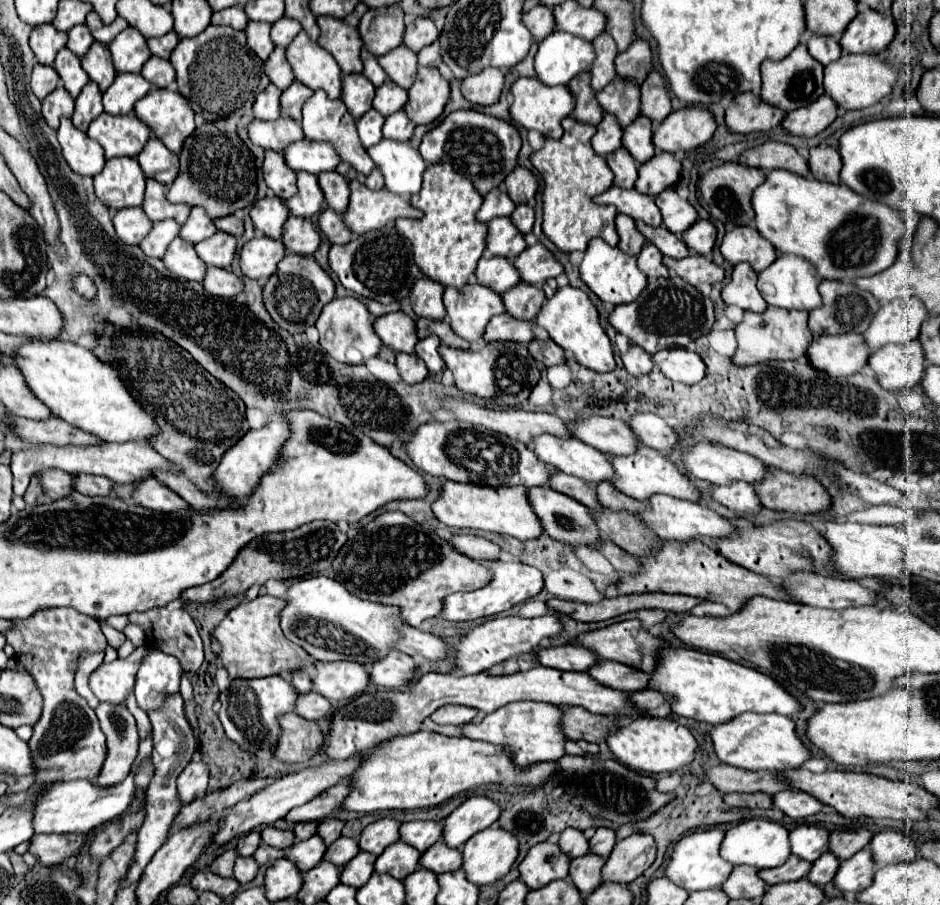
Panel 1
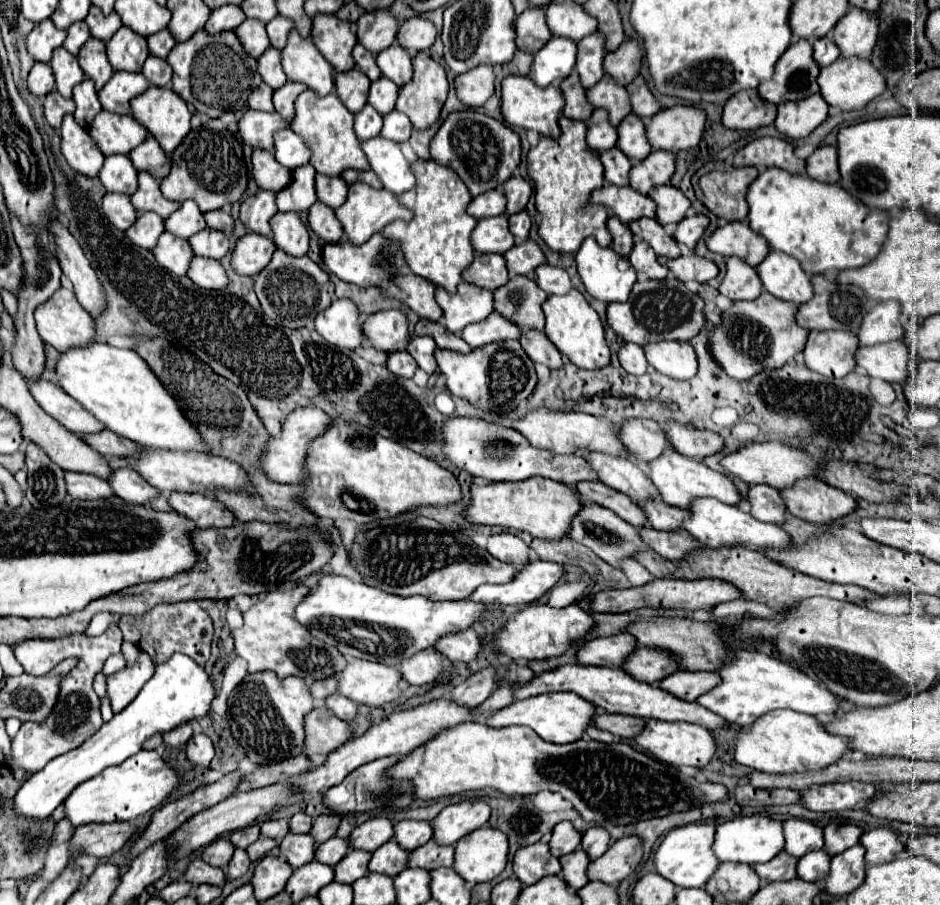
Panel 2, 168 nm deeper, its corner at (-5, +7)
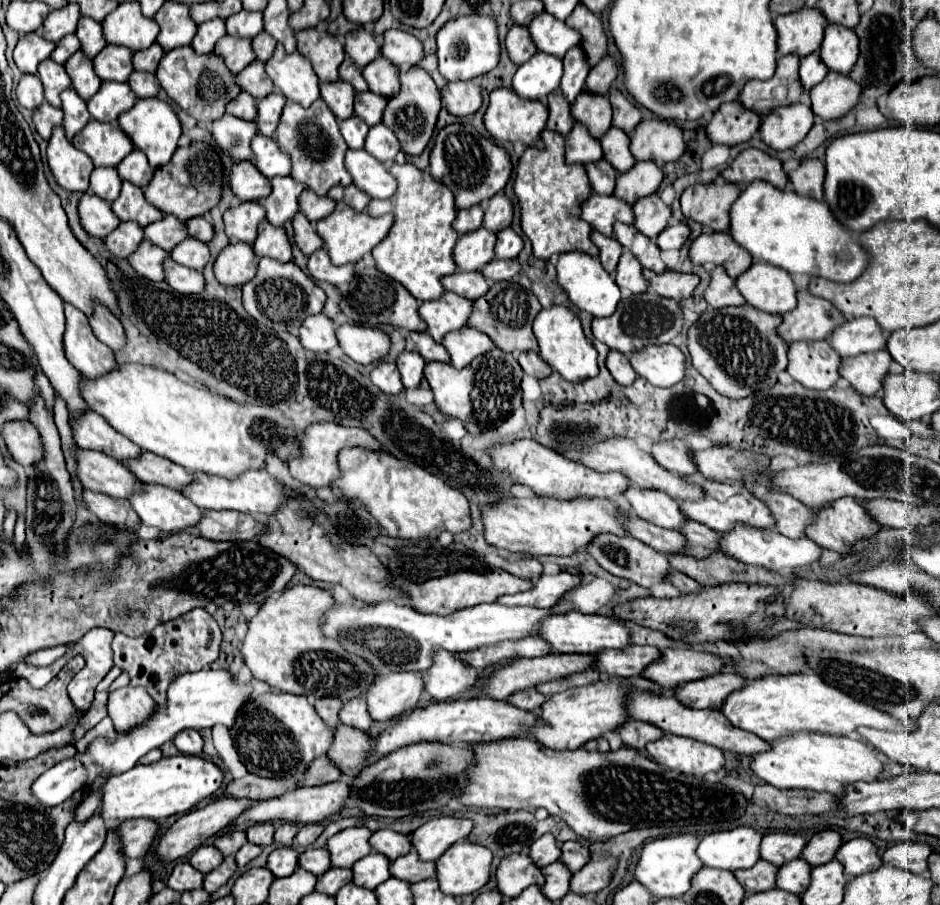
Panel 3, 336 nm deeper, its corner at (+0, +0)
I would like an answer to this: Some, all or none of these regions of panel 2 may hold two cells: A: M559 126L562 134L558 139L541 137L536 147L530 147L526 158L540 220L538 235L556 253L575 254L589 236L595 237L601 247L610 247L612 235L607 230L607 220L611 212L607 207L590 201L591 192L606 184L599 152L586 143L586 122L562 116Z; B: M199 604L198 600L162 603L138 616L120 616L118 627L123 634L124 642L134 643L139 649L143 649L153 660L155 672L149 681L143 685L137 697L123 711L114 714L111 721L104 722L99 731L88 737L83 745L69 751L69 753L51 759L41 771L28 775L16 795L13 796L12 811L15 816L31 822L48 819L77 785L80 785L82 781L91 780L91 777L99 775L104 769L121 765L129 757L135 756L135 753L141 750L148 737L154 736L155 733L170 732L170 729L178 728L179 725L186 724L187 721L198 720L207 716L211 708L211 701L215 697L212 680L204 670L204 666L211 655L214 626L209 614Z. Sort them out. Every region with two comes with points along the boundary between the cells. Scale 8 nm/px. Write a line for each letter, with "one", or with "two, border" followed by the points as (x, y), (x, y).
A: one
B: two, border (155, 664), (165, 660), (174, 652), (183, 652), (190, 655), (203, 668)

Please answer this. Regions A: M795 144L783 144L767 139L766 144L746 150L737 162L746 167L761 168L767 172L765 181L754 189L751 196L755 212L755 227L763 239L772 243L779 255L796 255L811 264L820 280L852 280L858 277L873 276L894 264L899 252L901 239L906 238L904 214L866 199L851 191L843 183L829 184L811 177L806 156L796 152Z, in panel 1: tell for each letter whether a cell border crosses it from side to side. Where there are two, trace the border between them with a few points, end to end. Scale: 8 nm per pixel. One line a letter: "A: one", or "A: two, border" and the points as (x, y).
A: two, border (767, 173), (771, 169), (779, 168), (803, 177), (810, 177)

